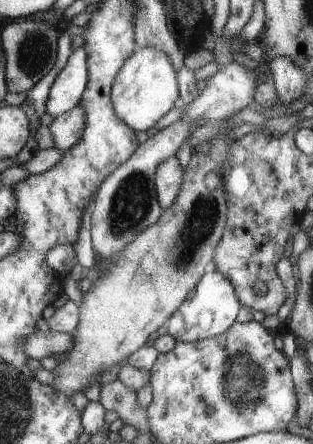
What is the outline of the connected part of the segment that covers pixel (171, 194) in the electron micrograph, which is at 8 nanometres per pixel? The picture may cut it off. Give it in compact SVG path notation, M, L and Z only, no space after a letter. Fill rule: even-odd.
M176 156L166 159L158 167L154 183L157 187L158 199L164 211L177 201L178 194L181 193L183 174L184 169Z

